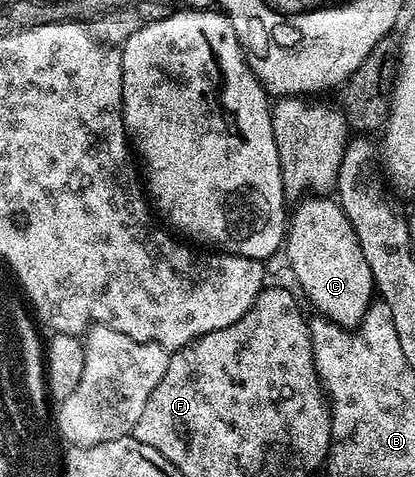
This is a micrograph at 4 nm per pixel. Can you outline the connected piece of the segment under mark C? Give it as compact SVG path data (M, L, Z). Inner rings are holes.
M312 194L290 212L285 236L287 263L303 290L302 298L316 307L322 318L333 321L339 327L354 329L365 317L376 298L373 273L369 273L369 261L357 241L357 233L339 208L338 202L327 195Z

